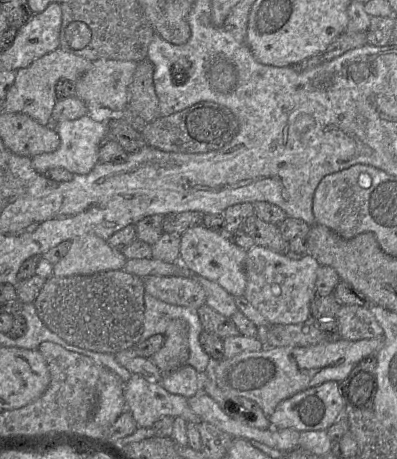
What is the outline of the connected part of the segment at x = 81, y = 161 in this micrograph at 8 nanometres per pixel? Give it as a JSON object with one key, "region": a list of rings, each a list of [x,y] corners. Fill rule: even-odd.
{"region":[[[88,113],[78,119],[74,119],[74,120],[64,120],[62,122],[59,122],[57,124],[55,124],[53,127],[54,129],[57,131],[59,137],[60,137],[60,146],[58,147],[57,150],[55,150],[54,152],[51,153],[43,153],[40,155],[37,155],[35,157],[32,158],[32,163],[34,168],[36,169],[37,172],[41,173],[41,174],[45,174],[48,170],[53,169],[53,168],[64,168],[67,169],[68,171],[72,172],[74,175],[79,174],[79,175],[85,175],[88,174],[92,171],[92,169],[95,167],[95,165],[99,162],[99,156],[98,156],[98,148],[99,148],[99,144],[100,142],[105,139],[107,136],[107,120],[110,118],[111,115],[117,115],[117,114],[110,114],[110,113],[104,113],[104,114],[100,114],[100,113]]]}

